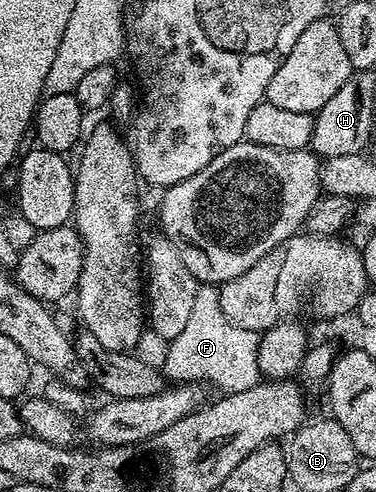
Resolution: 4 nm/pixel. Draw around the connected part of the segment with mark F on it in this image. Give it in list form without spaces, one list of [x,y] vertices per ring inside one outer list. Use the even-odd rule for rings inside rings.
[[[200,284],[186,327],[178,337],[168,342],[169,349],[161,372],[166,380],[173,383],[211,383],[224,394],[243,392],[253,388],[261,379],[258,369],[259,343],[258,332],[235,326],[223,313],[222,306],[218,304],[218,288],[214,284]]]

